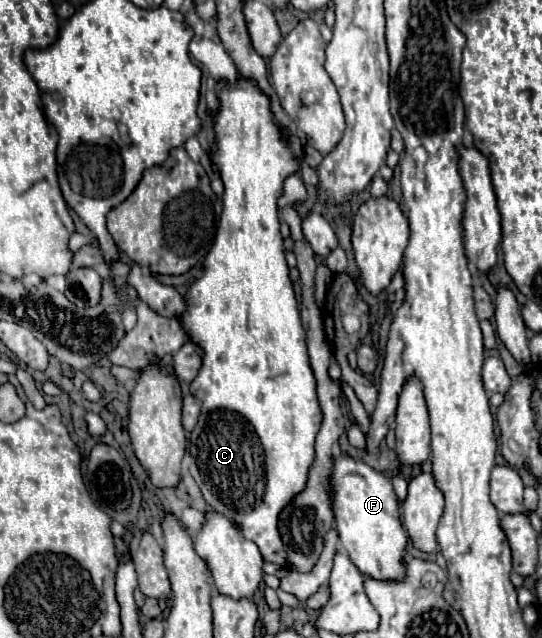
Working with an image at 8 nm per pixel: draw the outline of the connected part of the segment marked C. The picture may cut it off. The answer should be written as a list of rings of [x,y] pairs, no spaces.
[[[244,78],[238,80],[236,84],[218,82],[216,90],[218,90],[218,98],[220,98],[220,110],[214,114],[214,132],[218,136],[218,144],[212,148],[214,150],[212,160],[218,164],[220,178],[224,182],[224,210],[222,210],[222,218],[220,218],[220,226],[218,226],[218,232],[216,232],[214,246],[210,248],[210,252],[206,254],[206,260],[204,260],[204,276],[198,278],[190,286],[188,296],[186,296],[188,308],[180,316],[184,328],[190,332],[190,340],[196,342],[198,346],[202,346],[202,350],[204,350],[202,368],[200,368],[198,376],[194,378],[194,382],[190,384],[190,392],[202,402],[200,420],[198,420],[198,424],[192,430],[192,436],[190,436],[190,456],[194,458],[194,462],[190,466],[190,474],[198,482],[198,486],[202,490],[202,496],[212,506],[212,510],[226,516],[228,520],[234,520],[234,524],[238,524],[238,530],[242,532],[242,536],[256,542],[256,546],[260,548],[266,562],[288,568],[286,546],[282,544],[282,538],[278,536],[278,516],[280,516],[282,508],[286,508],[286,504],[290,504],[290,500],[294,496],[298,496],[298,492],[302,492],[302,488],[306,488],[306,476],[308,476],[310,466],[314,462],[314,440],[316,440],[316,434],[318,434],[318,428],[320,428],[320,422],[322,422],[322,412],[320,412],[318,398],[316,398],[316,380],[314,380],[312,368],[308,364],[308,354],[306,354],[306,332],[304,332],[302,322],[300,322],[298,304],[296,304],[292,282],[290,282],[290,276],[288,276],[288,264],[284,260],[284,246],[282,246],[280,224],[278,224],[278,216],[276,216],[278,214],[276,198],[282,192],[282,182],[284,182],[286,176],[290,176],[290,174],[294,174],[298,170],[298,162],[292,156],[290,142],[286,142],[282,138],[280,128],[274,124],[268,96],[264,96],[258,90],[256,82],[244,80]]]

